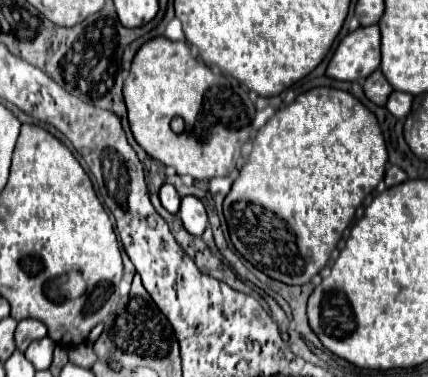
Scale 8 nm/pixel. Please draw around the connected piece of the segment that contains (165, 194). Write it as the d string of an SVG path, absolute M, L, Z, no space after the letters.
M162 185L162 189L160 189L160 201L162 201L162 207L168 211L168 213L172 213L172 215L176 215L178 213L178 205L180 205L180 195L178 195L178 191L172 187L172 185Z

